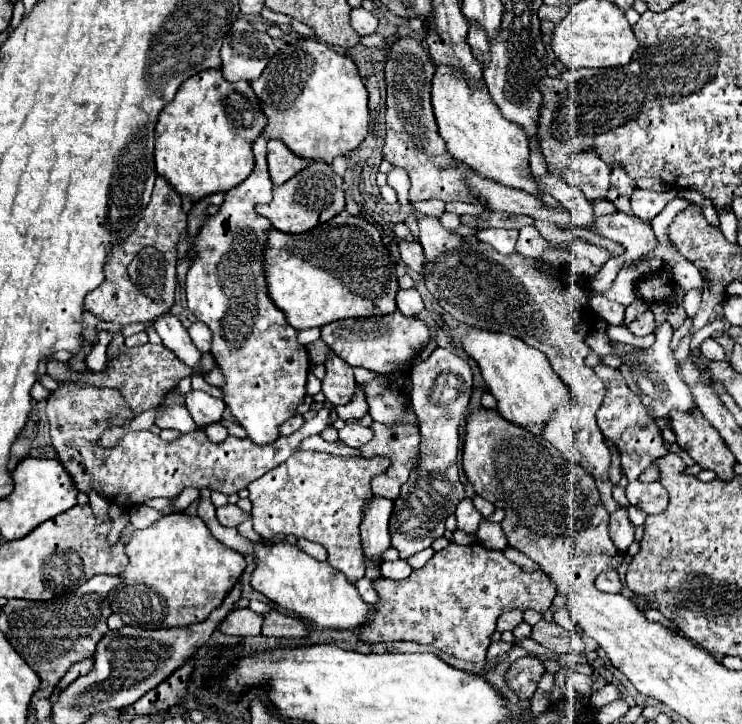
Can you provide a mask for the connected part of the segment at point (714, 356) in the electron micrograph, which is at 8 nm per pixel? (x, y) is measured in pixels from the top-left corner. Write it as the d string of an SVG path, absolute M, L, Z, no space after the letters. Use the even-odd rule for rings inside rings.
M708 338L703 341L703 344L701 344L701 352L703 352L703 356L709 358L709 360L717 360L717 362L719 362L719 360L725 358L723 348L721 348L713 338Z

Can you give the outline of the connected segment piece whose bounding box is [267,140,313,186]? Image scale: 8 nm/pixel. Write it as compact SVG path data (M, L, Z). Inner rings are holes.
M281 140L267 142L267 162L269 162L271 180L275 186L287 182L293 174L297 174L303 168L313 164L313 160L299 158L297 154L293 154Z

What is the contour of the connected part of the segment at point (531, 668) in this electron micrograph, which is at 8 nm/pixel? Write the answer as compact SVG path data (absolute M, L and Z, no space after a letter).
M523 656L523 658L515 660L511 664L511 668L505 672L505 682L519 696L519 700L523 704L529 704L543 672L545 672L545 666L539 658Z

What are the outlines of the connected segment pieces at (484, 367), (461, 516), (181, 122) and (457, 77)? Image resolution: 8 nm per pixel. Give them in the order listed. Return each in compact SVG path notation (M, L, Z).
M469 328L467 336L463 338L463 348L479 364L489 392L497 400L497 412L515 426L545 426L557 408L573 400L567 384L563 384L563 380L551 370L547 356L509 334Z
M469 498L459 502L455 510L455 518L457 518L457 530L463 530L467 534L475 534L481 522L481 514L473 508L473 502Z
M203 70L181 84L173 102L169 102L159 116L155 128L157 174L161 174L181 196L189 196L193 200L201 200L215 192L227 192L253 172L255 162L251 146L263 134L265 126L267 118L249 82L227 82L221 70Z
M437 66L433 76L431 102L439 124L439 134L455 160L467 164L483 178L539 196L537 184L525 176L529 166L527 136L521 132L521 128L517 128L517 124L501 116L501 110L493 104L485 84L469 84L457 68Z

